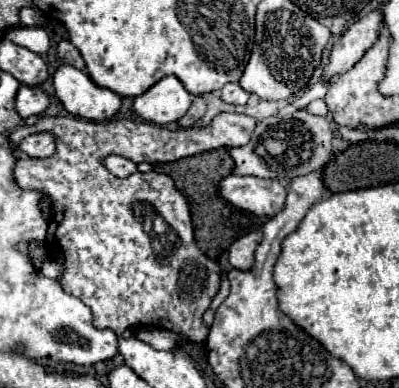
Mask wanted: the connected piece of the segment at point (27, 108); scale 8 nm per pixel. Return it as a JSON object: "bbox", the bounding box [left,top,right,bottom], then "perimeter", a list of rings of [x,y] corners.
{"bbox":[16,85,50,119],"perimeter":[[[22,85],[16,95],[16,111],[22,119],[44,113],[48,109],[48,105],[50,105],[50,97],[40,87]]]}

